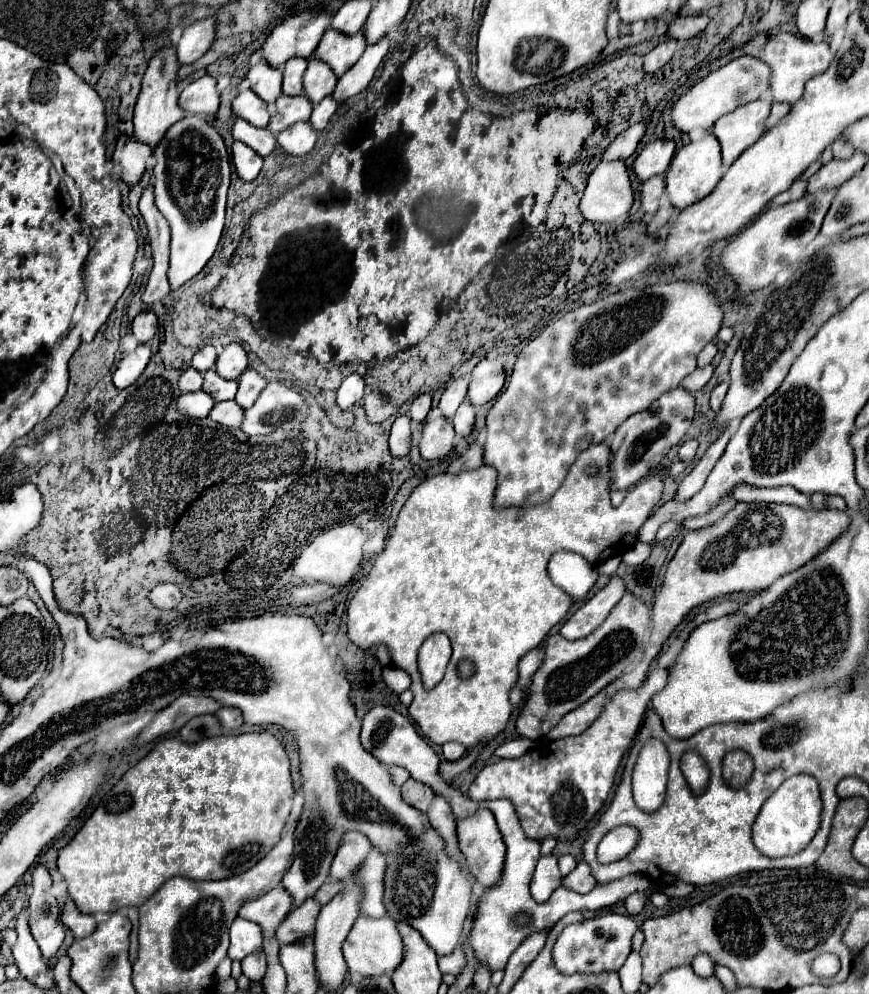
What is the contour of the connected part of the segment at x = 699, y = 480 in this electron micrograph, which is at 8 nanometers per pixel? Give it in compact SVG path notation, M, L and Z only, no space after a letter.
M723 431L717 441L713 441L709 445L709 449L705 451L705 455L697 461L697 465L693 467L693 471L679 483L679 489L677 489L677 501L687 501L689 497L693 497L697 491L701 491L701 487L705 485L705 479L707 475L711 473L713 465L717 463L717 459L723 455L725 451L725 445L727 441L731 439L731 433L729 431Z

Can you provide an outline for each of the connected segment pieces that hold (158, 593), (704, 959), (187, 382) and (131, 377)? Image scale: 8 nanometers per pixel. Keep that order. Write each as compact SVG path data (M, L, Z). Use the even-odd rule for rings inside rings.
M161 583L149 593L149 599L159 609L173 609L181 601L181 591L173 583Z
M699 953L699 955L693 959L691 967L695 969L695 973L697 973L699 977L711 977L711 975L713 975L713 961L711 961L711 957L705 955L705 953Z
M187 367L179 377L179 389L181 391L199 391L203 385L203 375L195 371L193 367Z
M149 343L137 345L135 351L125 353L123 359L119 361L115 373L113 373L113 383L115 383L115 387L117 387L117 389L125 389L125 387L133 385L133 383L139 379L139 375L143 373L143 369L147 367L149 357L151 357Z

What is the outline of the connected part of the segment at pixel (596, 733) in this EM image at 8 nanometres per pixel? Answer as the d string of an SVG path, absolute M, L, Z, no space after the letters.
M665 669L649 671L645 683L637 689L621 689L607 699L601 715L593 725L577 735L547 741L519 759L501 759L481 769L469 787L469 797L483 799L509 799L517 811L519 823L527 837L541 841L553 835L563 841L575 839L575 835L589 823L589 819L603 807L621 757L627 745L633 741L643 721L649 699L661 691L667 683Z

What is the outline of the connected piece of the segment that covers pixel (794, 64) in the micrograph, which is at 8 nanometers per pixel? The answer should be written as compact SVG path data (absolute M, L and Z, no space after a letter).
M779 33L775 37L769 37L763 53L759 55L771 69L773 69L773 77L771 77L771 91L773 91L773 97L775 101L783 101L783 103L797 103L803 95L803 89L805 89L805 83L823 73L829 63L833 61L833 51L829 47L829 43L825 41L819 41L819 43L813 43L809 39L803 39L801 35L791 35L791 33Z

